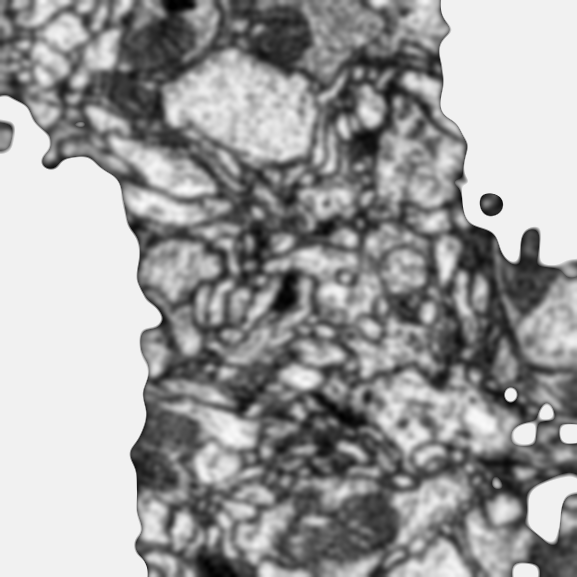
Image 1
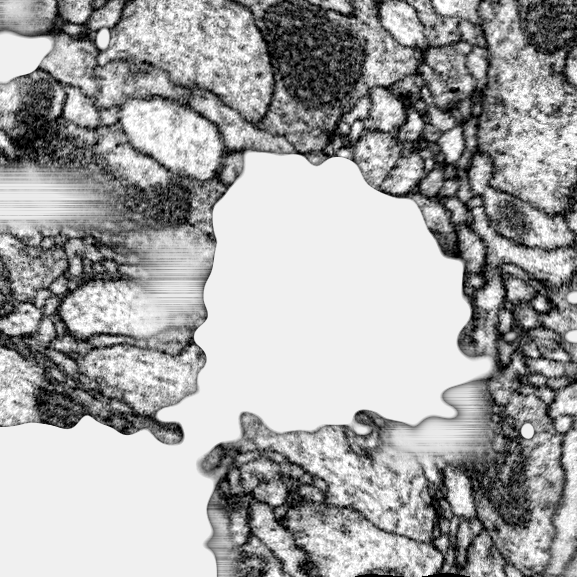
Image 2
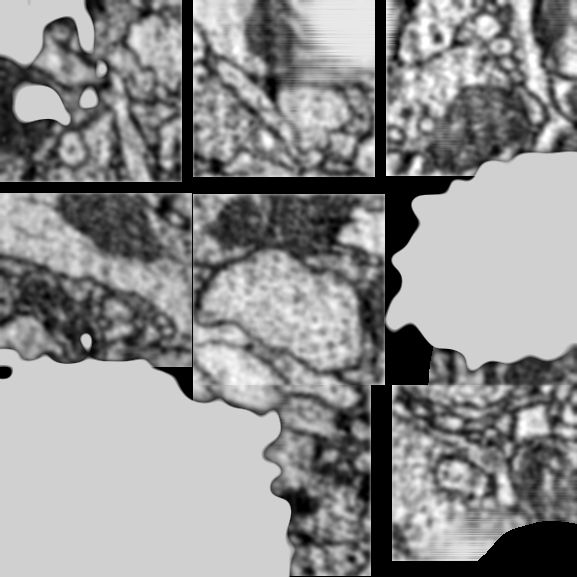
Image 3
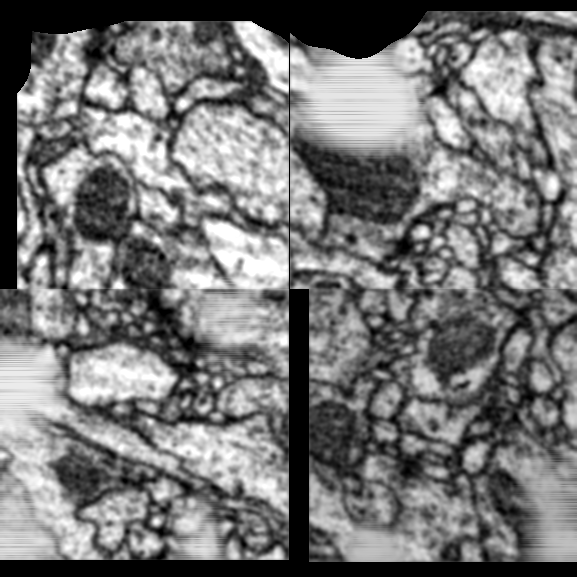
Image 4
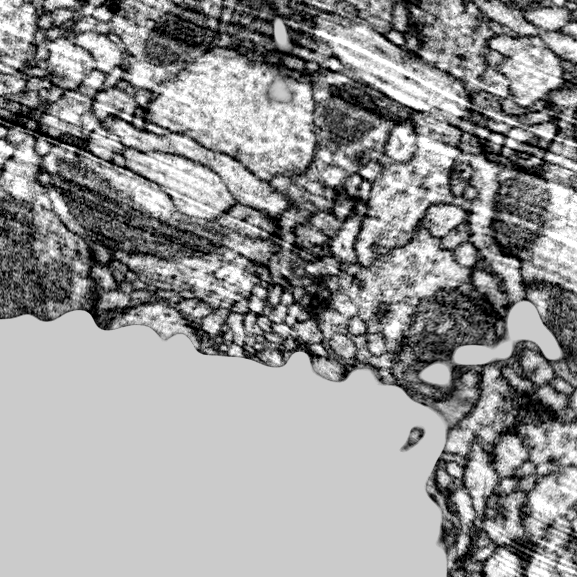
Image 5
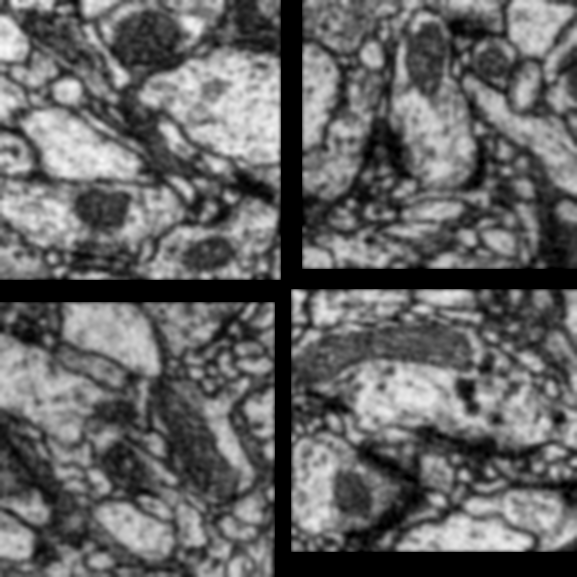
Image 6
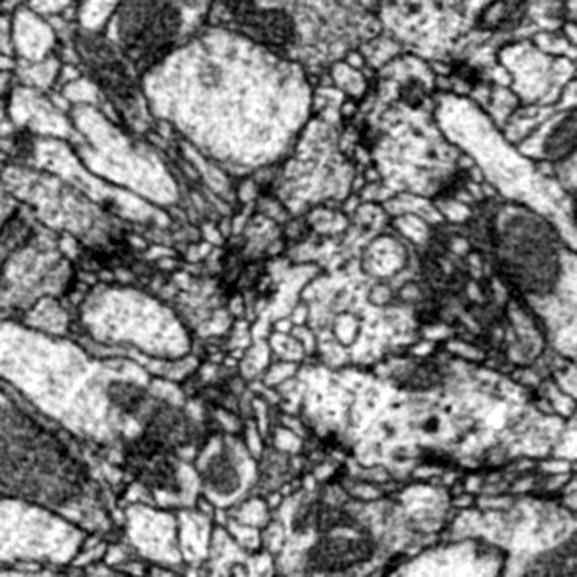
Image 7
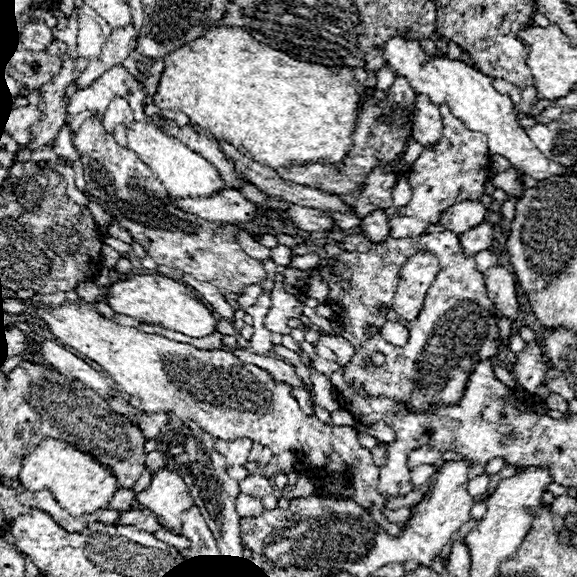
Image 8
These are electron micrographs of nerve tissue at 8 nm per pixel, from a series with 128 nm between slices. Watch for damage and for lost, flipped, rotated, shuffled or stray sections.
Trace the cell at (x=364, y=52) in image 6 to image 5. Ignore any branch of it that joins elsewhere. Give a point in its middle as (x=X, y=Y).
(x=401, y=146)

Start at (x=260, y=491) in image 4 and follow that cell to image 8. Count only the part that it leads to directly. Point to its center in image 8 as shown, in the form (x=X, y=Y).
(x=227, y=397)

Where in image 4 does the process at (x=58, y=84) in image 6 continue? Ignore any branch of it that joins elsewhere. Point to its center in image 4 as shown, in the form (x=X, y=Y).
(x=155, y=207)

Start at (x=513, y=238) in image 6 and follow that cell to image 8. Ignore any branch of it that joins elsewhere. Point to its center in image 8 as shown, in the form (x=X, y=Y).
(x=500, y=283)

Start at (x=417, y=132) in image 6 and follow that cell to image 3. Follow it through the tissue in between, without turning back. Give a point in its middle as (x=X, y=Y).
(x=445, y=2)

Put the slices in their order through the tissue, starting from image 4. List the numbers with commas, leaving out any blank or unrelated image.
4, 2, 3, 5, 8, 1, 7, 6

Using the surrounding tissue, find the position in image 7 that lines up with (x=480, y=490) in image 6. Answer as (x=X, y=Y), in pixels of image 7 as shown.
(x=468, y=511)

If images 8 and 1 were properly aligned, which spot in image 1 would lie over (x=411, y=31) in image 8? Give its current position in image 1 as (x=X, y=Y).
(x=358, y=28)

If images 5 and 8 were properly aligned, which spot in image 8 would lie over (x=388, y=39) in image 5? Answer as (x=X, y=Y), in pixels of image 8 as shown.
(x=430, y=43)

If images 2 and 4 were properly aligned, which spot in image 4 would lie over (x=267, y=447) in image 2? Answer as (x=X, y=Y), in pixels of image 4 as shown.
(x=258, y=501)

